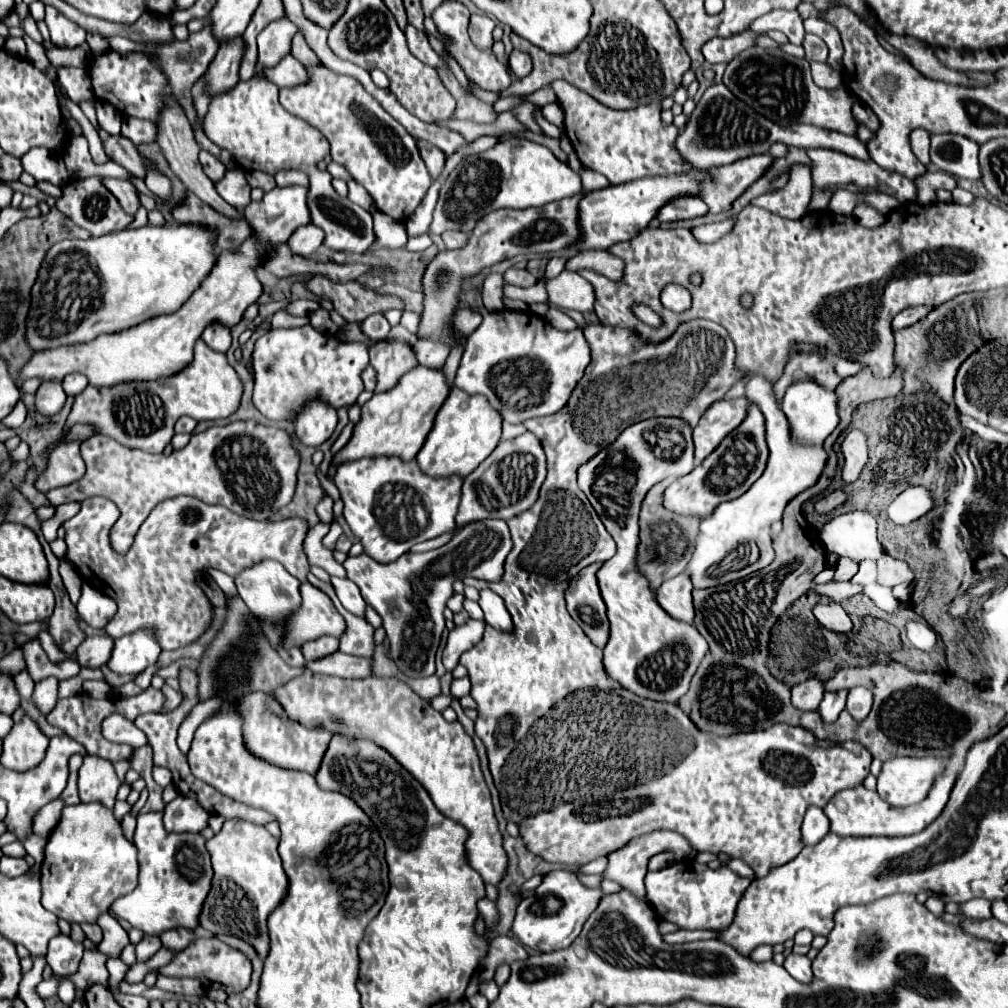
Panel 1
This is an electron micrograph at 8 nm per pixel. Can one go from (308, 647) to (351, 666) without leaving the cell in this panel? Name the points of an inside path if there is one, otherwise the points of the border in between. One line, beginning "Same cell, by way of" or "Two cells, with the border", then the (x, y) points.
Two cells, with the border (306, 663), (314, 662), (315, 660), (321, 660), (321, 658), (329, 657), (331, 654), (334, 654), (335, 652), (339, 651)

